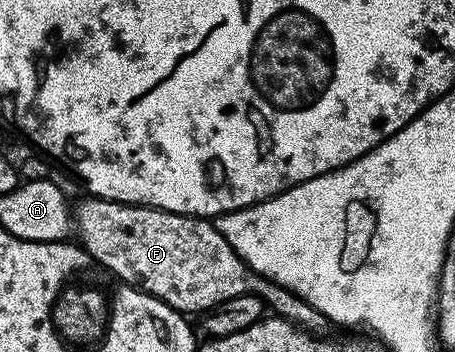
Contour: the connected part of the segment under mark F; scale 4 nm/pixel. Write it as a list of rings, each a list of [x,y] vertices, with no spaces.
[[[94,195],[83,198],[73,208],[78,241],[87,255],[98,265],[100,262],[109,273],[116,274],[120,283],[160,298],[184,316],[202,315],[225,300],[233,300],[233,296],[258,294],[276,318],[292,322],[316,336],[326,335],[330,331],[327,329],[332,329],[332,322],[301,300],[301,296],[253,273],[210,219],[169,213],[150,206],[131,206]]]

